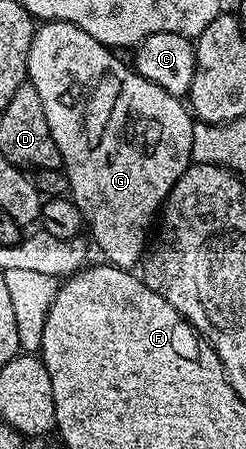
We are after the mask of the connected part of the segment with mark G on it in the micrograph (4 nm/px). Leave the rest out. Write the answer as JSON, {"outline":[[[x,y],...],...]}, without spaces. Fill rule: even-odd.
{"outline":[[[44,21],[36,28],[33,41],[27,52],[27,81],[37,91],[37,96],[41,98],[41,111],[45,111],[45,123],[49,123],[53,143],[57,143],[57,151],[63,157],[62,168],[67,174],[69,197],[80,211],[82,220],[85,222],[86,232],[89,234],[94,248],[96,250],[99,248],[107,256],[104,258],[110,264],[119,269],[131,271],[140,264],[141,258],[148,248],[149,233],[147,237],[147,228],[151,225],[151,219],[154,215],[156,218],[157,212],[171,194],[177,179],[181,179],[181,175],[186,171],[188,165],[192,164],[191,147],[196,122],[193,120],[188,106],[180,98],[169,95],[169,91],[157,87],[157,83],[149,83],[149,79],[136,73],[128,62],[126,65],[118,56],[122,57],[118,52],[112,51],[97,39],[93,39],[93,35],[89,35],[89,31],[81,31],[79,25],[74,25],[68,21]]]}

